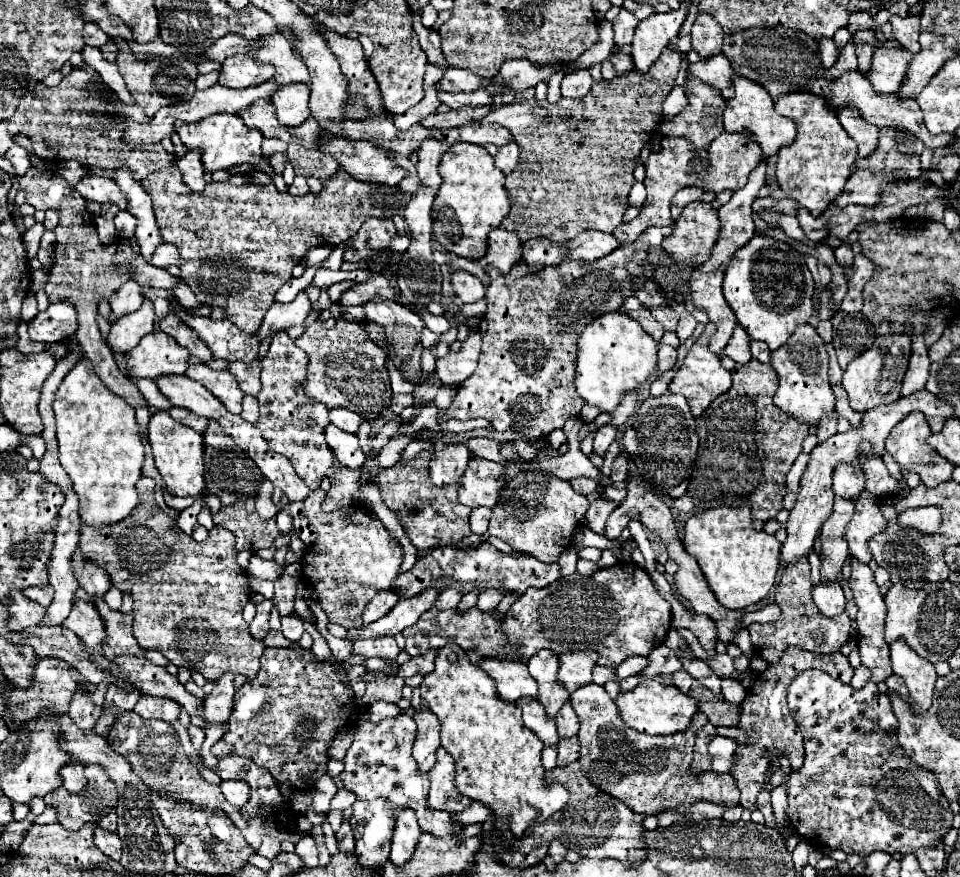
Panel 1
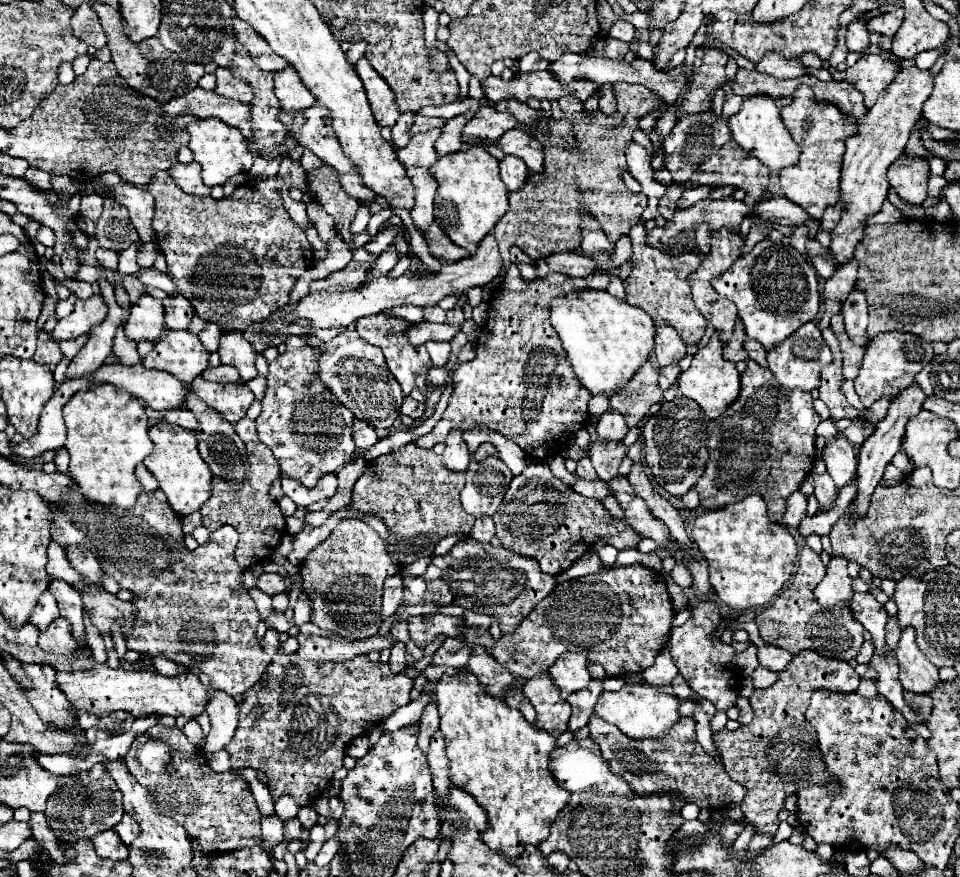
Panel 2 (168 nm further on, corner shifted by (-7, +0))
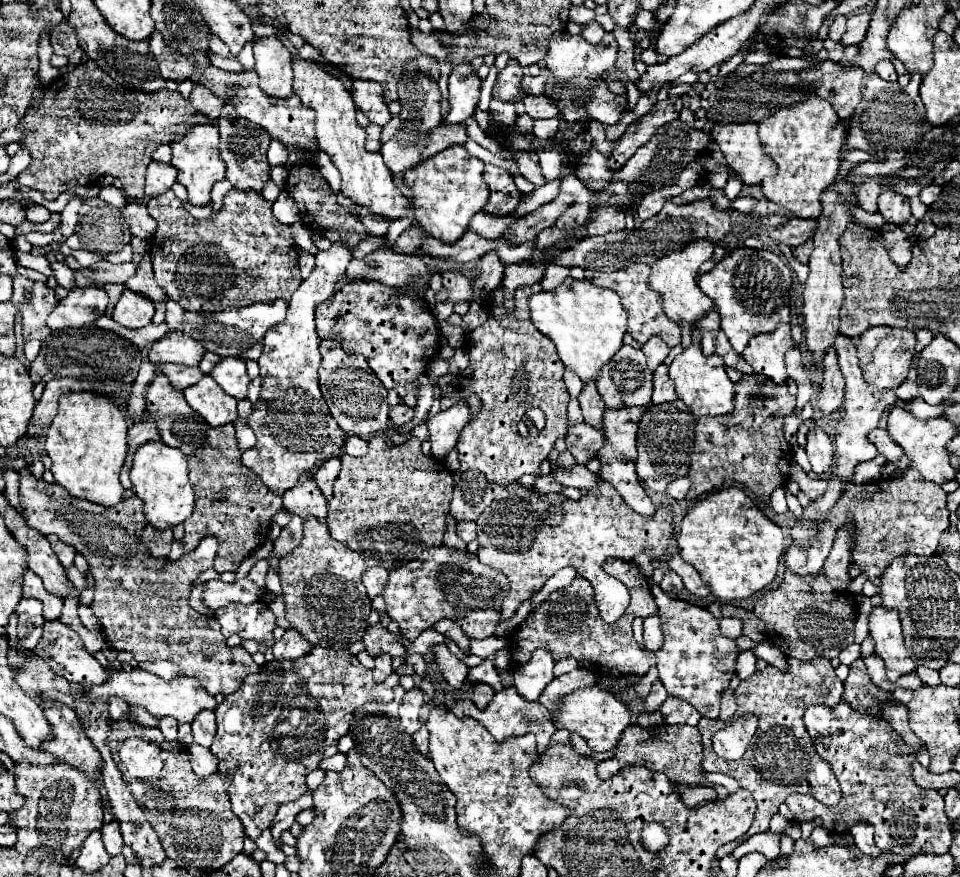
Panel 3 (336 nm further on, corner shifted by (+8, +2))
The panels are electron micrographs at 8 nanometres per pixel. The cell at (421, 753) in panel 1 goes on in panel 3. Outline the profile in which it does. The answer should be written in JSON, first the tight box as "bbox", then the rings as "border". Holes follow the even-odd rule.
{"bbox":[399,689,425,735],"border":[[[411,689],[403,695],[403,701],[399,705],[399,717],[401,727],[407,735],[413,735],[421,723],[419,723],[419,711],[425,705],[425,693],[421,689]]]}

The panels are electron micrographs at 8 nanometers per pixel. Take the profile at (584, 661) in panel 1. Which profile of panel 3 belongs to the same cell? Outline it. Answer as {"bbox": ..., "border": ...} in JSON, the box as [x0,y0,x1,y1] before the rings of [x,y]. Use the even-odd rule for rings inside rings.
{"bbox":[513,649,555,701],"border":[[[545,649],[535,651],[531,655],[529,663],[525,663],[525,667],[517,667],[513,671],[517,693],[527,701],[537,701],[541,691],[553,679],[553,665],[555,665],[555,661],[549,651],[545,651]]]}

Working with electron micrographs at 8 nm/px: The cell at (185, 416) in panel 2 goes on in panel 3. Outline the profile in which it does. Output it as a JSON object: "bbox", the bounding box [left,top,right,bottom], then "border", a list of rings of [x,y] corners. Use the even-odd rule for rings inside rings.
{"bbox":[127,415,159,453],"border":[[[145,415],[147,417],[147,423],[135,423],[131,429],[129,429],[129,435],[127,435],[127,445],[131,449],[131,453],[137,451],[137,447],[141,447],[143,443],[147,441],[159,441],[159,431],[157,431],[157,423],[153,421],[151,415]]]}

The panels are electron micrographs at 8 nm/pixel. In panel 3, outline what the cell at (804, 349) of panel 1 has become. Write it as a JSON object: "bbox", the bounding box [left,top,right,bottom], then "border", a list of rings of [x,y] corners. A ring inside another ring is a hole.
{"bbox":[741,323,795,385],"border":[[[781,323],[781,327],[777,327],[775,331],[753,337],[747,343],[745,351],[741,353],[741,357],[749,365],[753,365],[755,373],[765,375],[767,379],[771,379],[777,385],[785,385],[787,369],[785,369],[783,357],[793,345],[795,343],[791,339],[791,325]]]}

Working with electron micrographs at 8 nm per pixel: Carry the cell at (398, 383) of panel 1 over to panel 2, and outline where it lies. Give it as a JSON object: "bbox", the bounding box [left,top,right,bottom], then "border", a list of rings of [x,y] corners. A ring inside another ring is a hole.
{"bbox":[356,313,432,395],"border":[[[378,313],[378,315],[372,315],[372,317],[362,317],[358,323],[356,323],[356,331],[362,339],[366,339],[368,343],[372,345],[378,345],[382,351],[384,351],[384,357],[386,357],[386,363],[388,363],[388,369],[392,371],[392,375],[396,377],[396,381],[400,383],[404,395],[410,395],[410,391],[414,387],[424,387],[426,383],[426,373],[428,369],[432,367],[432,359],[426,351],[424,344],[419,346],[413,346],[406,341],[404,337],[404,327],[406,327],[406,319],[400,319],[400,317],[394,317],[394,315],[384,315],[384,313]]]}

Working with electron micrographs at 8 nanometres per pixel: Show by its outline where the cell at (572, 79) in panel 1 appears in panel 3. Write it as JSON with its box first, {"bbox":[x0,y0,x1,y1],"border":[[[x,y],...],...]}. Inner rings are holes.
{"bbox":[523,95,559,121],"border":[[[527,95],[523,99],[525,103],[525,113],[535,121],[535,119],[551,119],[559,113],[559,109],[543,95]]]}

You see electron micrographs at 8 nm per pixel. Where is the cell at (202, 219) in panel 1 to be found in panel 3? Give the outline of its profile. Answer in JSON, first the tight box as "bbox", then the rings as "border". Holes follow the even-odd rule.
{"bbox":[147,189,301,311],"border":[[[169,189],[147,203],[149,215],[157,221],[155,241],[151,245],[153,271],[159,285],[183,309],[189,311],[221,311],[225,307],[249,307],[253,303],[271,303],[273,299],[289,299],[301,285],[298,254],[291,247],[291,231],[273,217],[271,203],[253,191],[229,191],[223,209],[211,219],[199,223],[191,217],[175,193]]]}

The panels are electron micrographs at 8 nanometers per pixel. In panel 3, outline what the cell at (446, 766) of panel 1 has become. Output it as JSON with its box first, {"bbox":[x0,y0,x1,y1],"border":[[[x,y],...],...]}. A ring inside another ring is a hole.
{"bbox":[413,721,429,755],"border":[[[425,721],[421,723],[421,729],[413,735],[413,741],[415,741],[415,747],[419,753],[423,753],[423,755],[429,753],[429,731],[427,731]]]}

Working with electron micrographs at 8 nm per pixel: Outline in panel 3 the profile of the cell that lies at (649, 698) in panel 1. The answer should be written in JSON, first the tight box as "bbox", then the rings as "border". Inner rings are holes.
{"bbox":[551,687,633,753],"border":[[[585,687],[581,691],[573,691],[573,695],[567,695],[551,713],[551,721],[557,729],[567,729],[581,735],[595,753],[603,753],[619,743],[623,729],[631,725],[633,719],[627,705],[619,701],[617,695],[599,687]]]}

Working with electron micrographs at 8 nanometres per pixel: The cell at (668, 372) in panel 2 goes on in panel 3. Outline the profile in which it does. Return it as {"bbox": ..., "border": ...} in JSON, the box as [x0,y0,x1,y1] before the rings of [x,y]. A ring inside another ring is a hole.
{"bbox":[653,365,677,403],"border":[[[659,365],[653,377],[653,403],[667,403],[675,399],[677,399],[677,393],[675,393],[673,381],[667,375],[667,365]]]}

